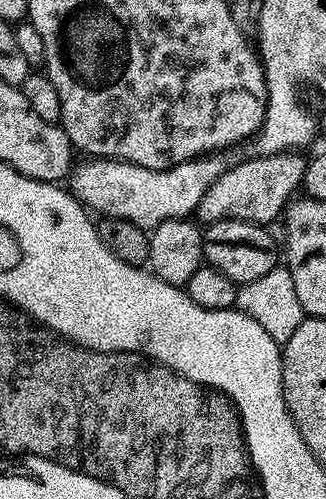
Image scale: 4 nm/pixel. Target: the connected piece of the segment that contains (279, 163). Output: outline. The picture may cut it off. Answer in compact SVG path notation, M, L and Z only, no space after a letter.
M288 152L251 156L248 162L228 165L227 171L213 180L205 196L201 196L194 217L203 224L220 222L226 218L252 222L254 226L271 224L278 214L280 217L286 211L287 203L296 197L303 185L308 159L301 155L299 152Z

